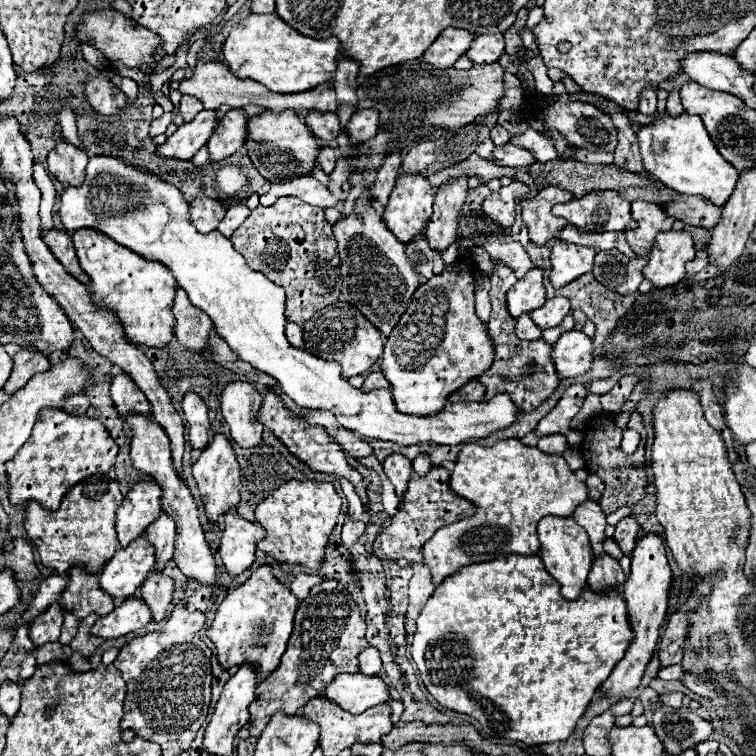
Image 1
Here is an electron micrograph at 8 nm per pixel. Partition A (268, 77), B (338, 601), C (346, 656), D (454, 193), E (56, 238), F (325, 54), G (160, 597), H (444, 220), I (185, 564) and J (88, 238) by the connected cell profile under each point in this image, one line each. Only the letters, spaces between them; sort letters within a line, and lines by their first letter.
A F
B C
D H
E
G
I
J

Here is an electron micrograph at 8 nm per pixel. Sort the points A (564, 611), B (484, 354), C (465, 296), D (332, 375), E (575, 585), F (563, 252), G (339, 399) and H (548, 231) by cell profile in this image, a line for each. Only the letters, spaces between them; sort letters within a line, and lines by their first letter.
A
B C
D G
E
F
H

